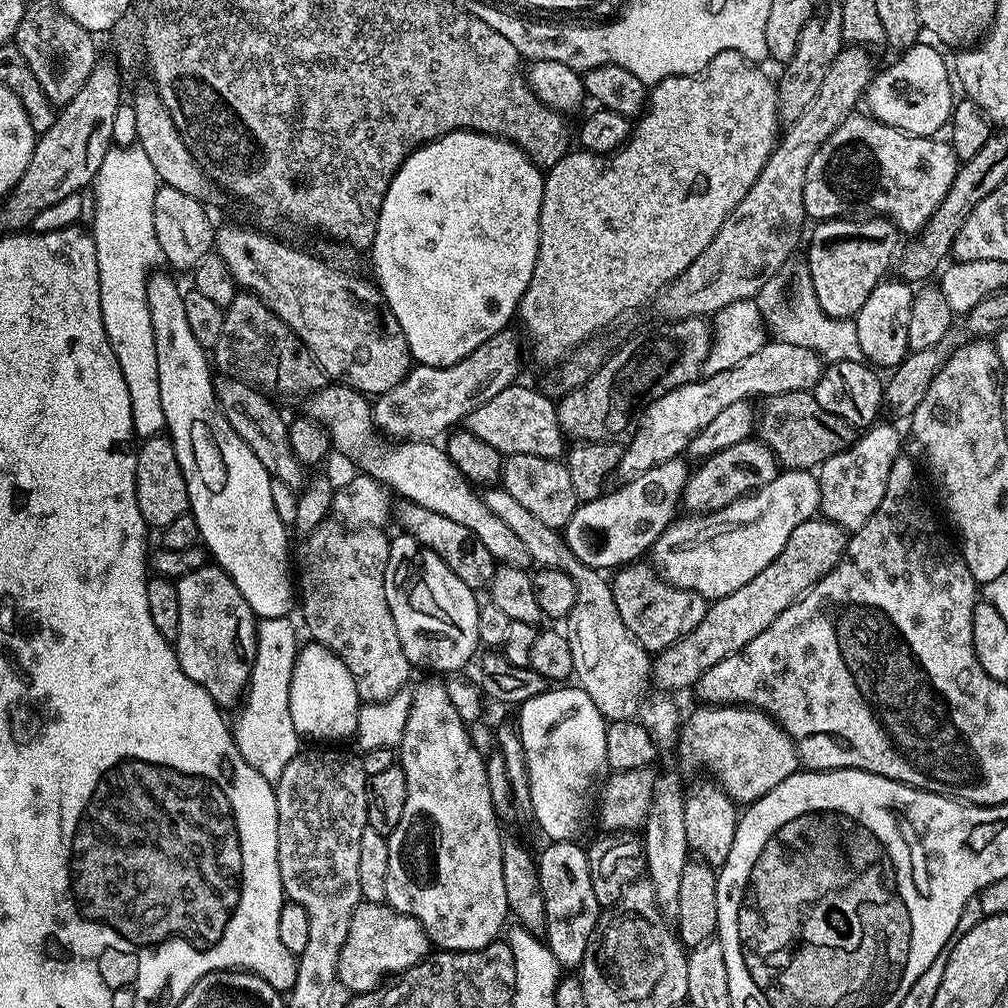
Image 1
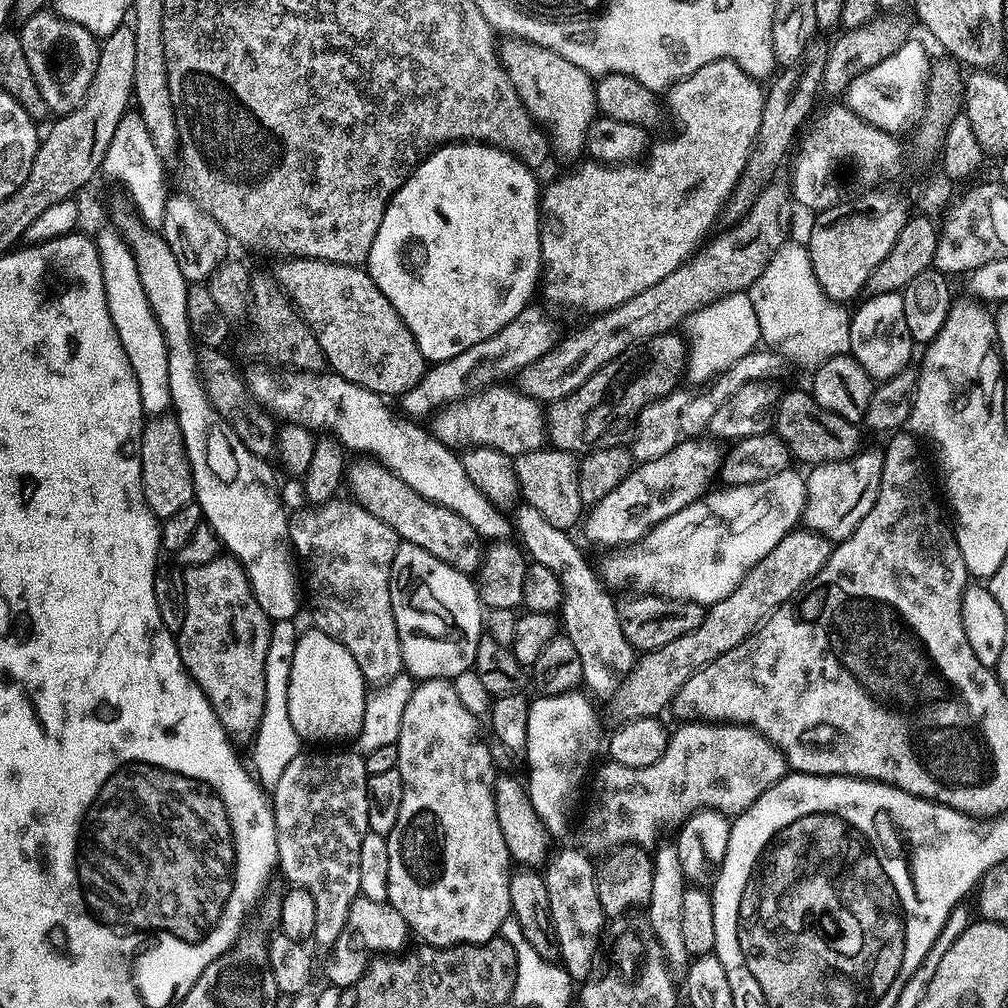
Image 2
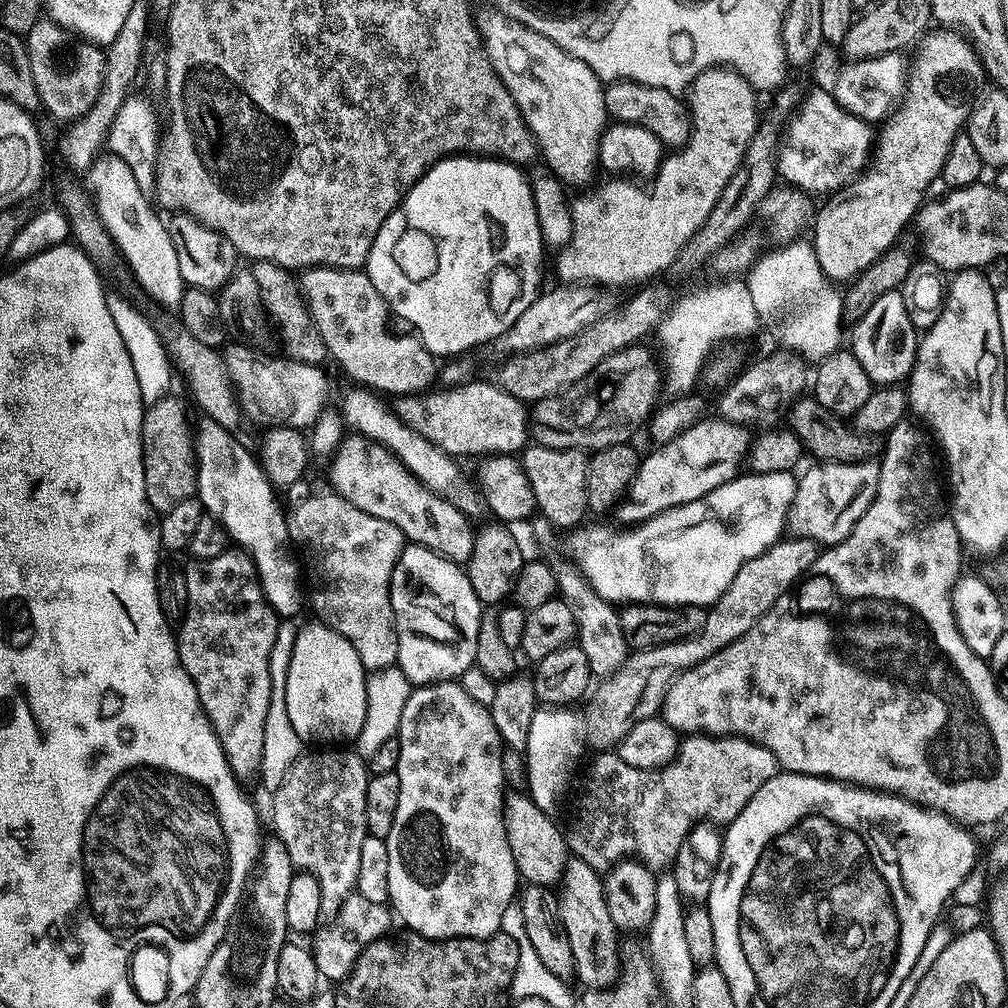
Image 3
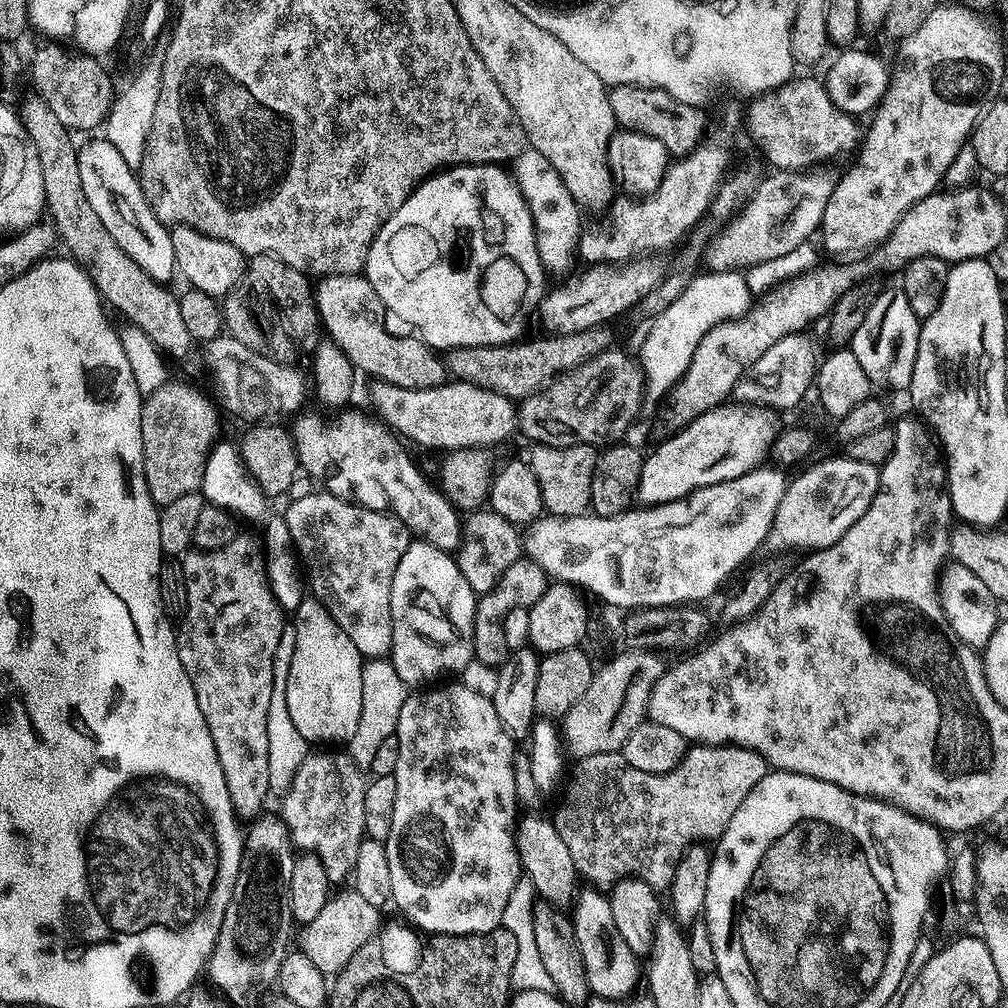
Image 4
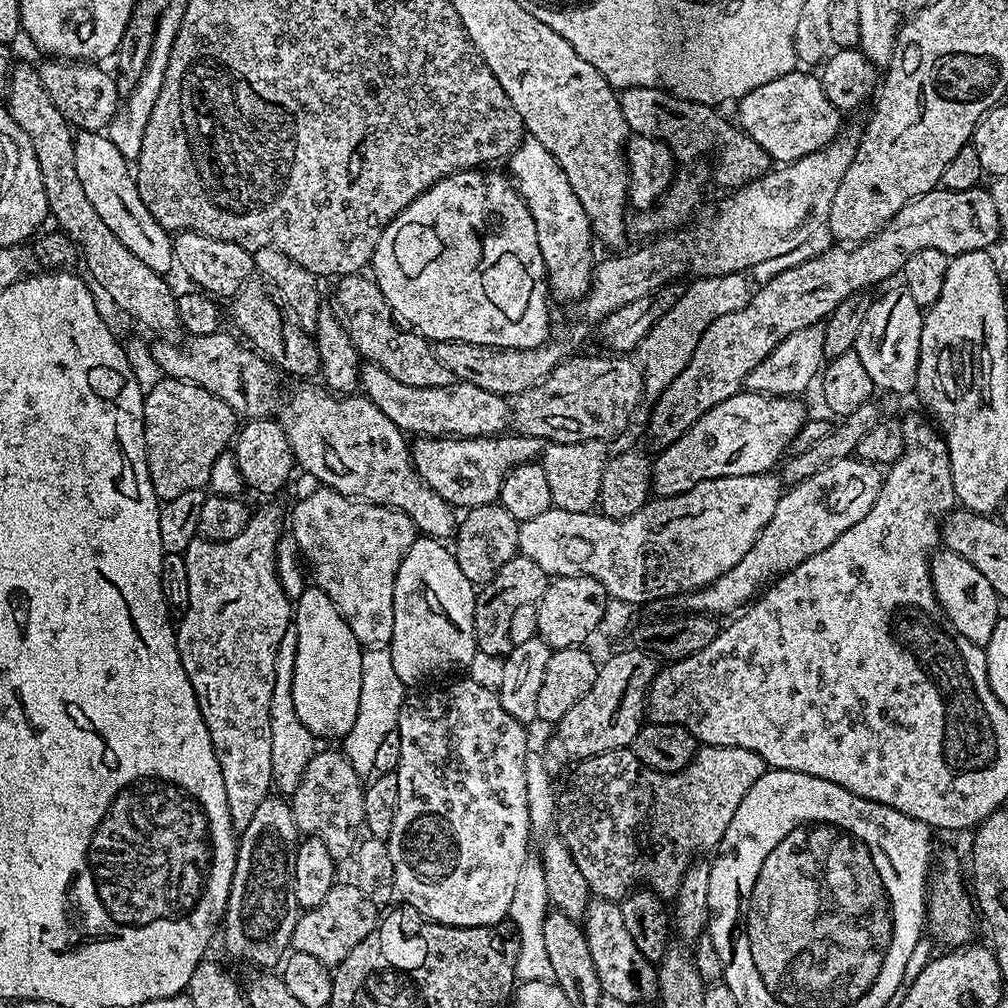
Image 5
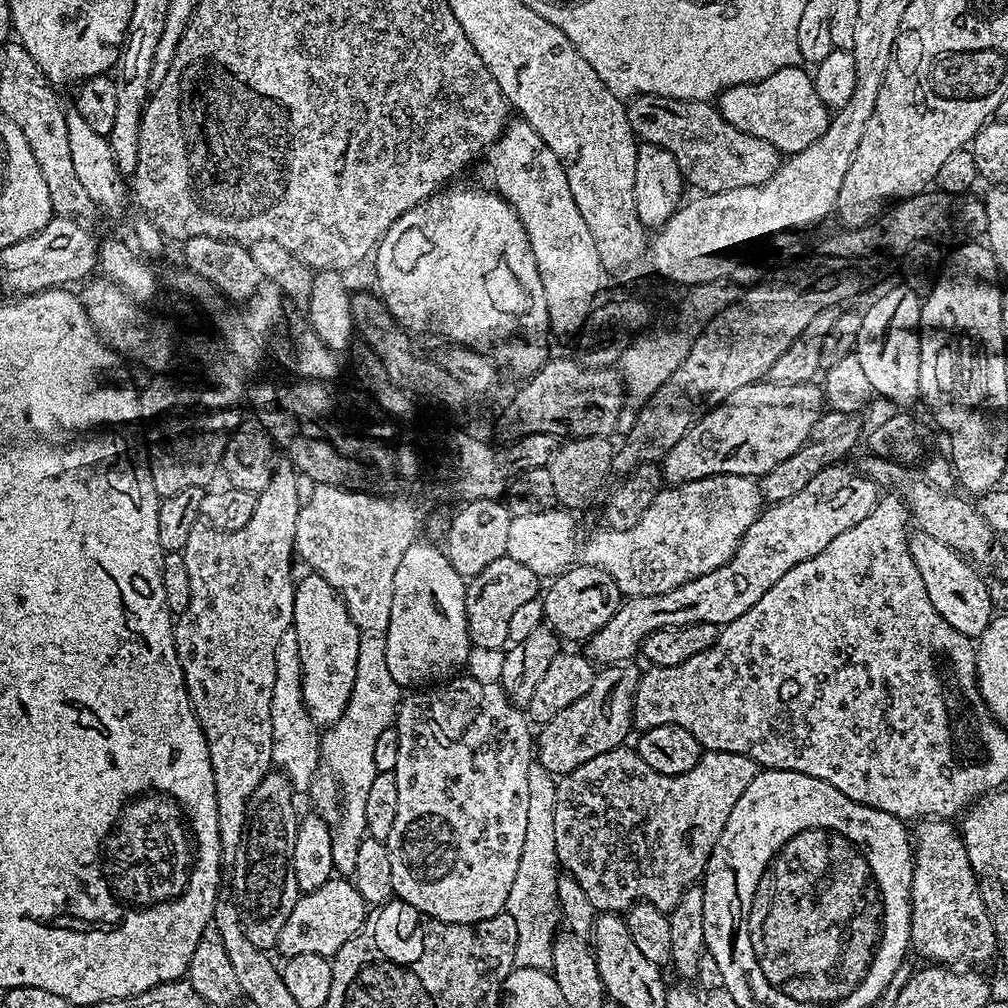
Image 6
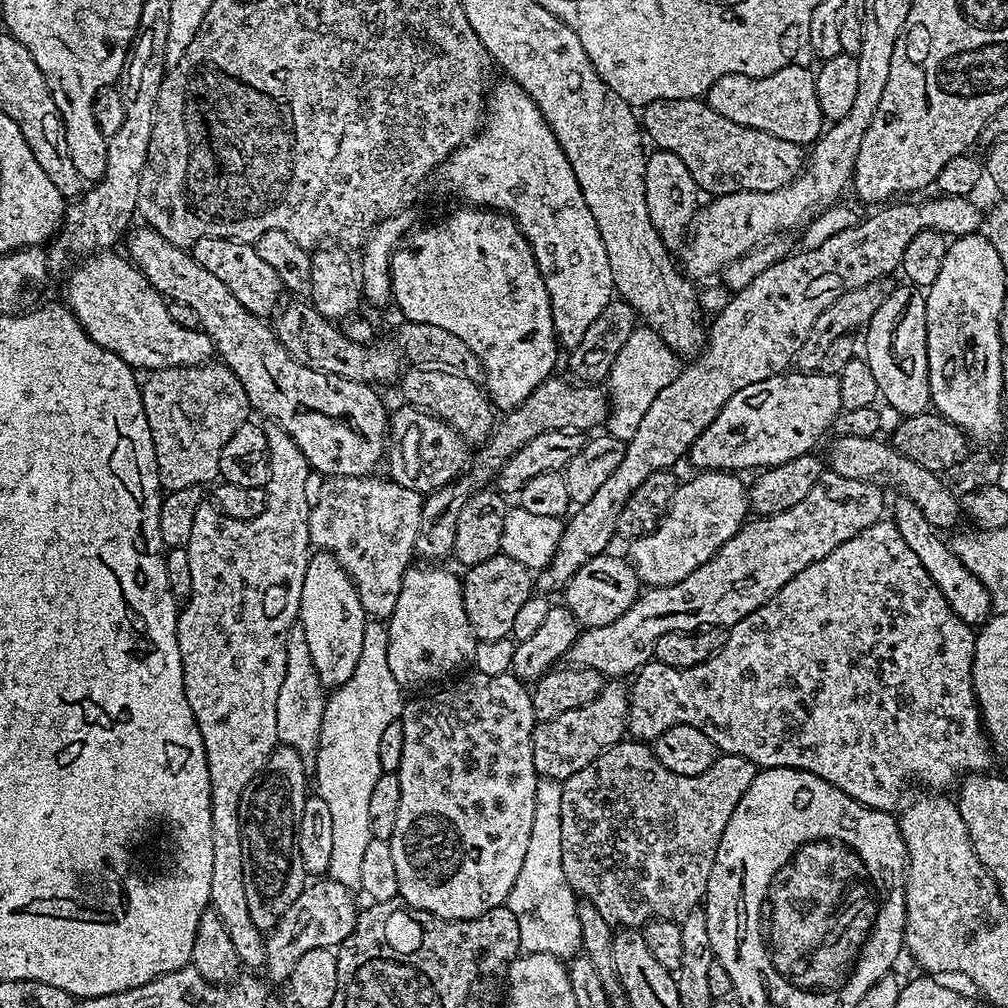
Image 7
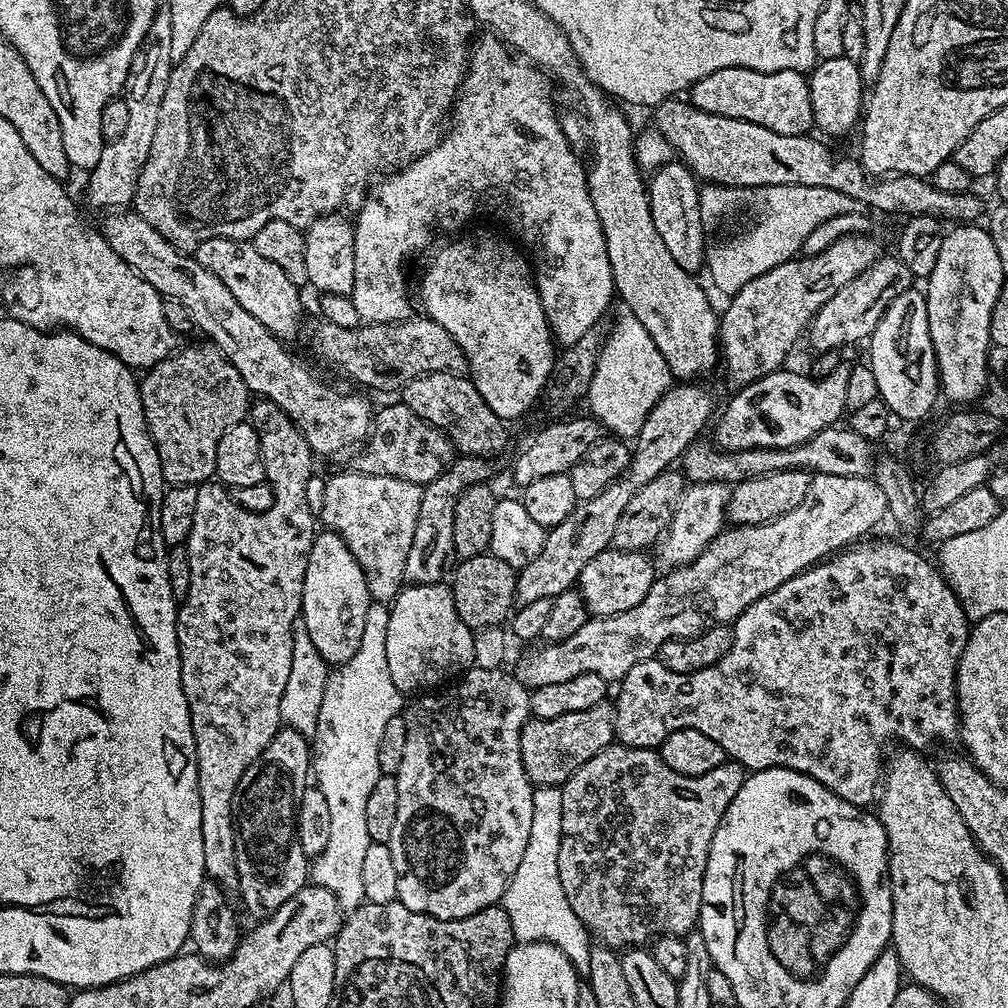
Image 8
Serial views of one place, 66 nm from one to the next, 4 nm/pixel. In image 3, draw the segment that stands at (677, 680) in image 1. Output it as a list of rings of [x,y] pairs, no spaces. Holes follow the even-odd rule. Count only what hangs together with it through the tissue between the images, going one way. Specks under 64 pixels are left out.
[[[788,539],[777,540],[762,554],[758,554],[758,558],[750,558],[750,562],[740,567],[734,582],[730,582],[728,589],[707,609],[708,617],[700,633],[676,640],[673,644],[633,651],[621,668],[605,679],[605,684],[596,693],[591,693],[592,701],[586,711],[586,724],[591,735],[593,732],[600,740],[623,740],[638,720],[651,720],[663,709],[666,694],[681,672],[718,654],[730,646],[730,642],[742,638],[746,630],[753,628],[771,610],[774,602],[778,602],[778,598],[811,569],[818,555],[815,540]]]

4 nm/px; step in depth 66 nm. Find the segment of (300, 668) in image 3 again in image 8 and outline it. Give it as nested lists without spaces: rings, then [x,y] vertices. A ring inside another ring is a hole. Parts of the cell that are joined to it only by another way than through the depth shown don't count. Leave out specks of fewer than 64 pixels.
[[[331,530],[317,531],[312,537],[310,554],[306,562],[306,578],[302,586],[302,602],[300,616],[310,634],[310,642],[318,649],[318,654],[329,666],[339,666],[350,662],[358,650],[358,642],[362,638],[362,626],[366,626],[366,610],[373,604],[372,595],[368,592],[366,578],[362,566],[354,558],[354,554],[346,546],[346,542],[338,533]]]

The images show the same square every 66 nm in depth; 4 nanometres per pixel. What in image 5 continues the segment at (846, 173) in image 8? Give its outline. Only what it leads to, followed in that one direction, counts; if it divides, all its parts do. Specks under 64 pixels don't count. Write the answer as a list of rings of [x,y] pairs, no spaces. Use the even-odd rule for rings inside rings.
[[[626,88],[619,93],[618,101],[629,133],[661,140],[677,161],[696,160],[707,152],[716,152],[716,180],[727,190],[743,188],[751,180],[767,176],[773,167],[766,150],[745,136],[739,127],[731,128],[711,104],[683,100],[663,88]]]

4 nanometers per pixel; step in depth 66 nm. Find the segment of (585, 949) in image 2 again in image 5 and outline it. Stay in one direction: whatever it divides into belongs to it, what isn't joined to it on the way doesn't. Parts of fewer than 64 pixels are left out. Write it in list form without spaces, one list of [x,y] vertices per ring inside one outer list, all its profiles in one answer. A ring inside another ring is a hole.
[[[603,898],[589,899],[582,927],[603,995],[618,998],[622,1002],[630,1002],[634,1006],[639,1005],[639,1000],[657,999],[657,969],[653,961],[647,960],[638,950],[638,946],[634,946],[634,940],[630,938],[630,932],[622,922],[619,903]]]

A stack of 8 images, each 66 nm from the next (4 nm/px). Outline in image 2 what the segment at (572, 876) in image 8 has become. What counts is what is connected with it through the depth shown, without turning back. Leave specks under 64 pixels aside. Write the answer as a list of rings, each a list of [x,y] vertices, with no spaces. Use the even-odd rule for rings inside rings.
[[[688,722],[692,724],[684,724],[677,732],[673,731],[668,738],[668,745],[662,754],[662,758],[658,762],[654,762],[650,766],[642,766],[641,768],[631,768],[630,766],[622,766],[611,762],[601,763],[595,769],[592,784],[592,805],[588,808],[588,828],[592,831],[592,840],[596,844],[608,844],[607,846],[619,846],[622,844],[639,844],[641,846],[652,846],[657,843],[656,834],[658,828],[670,820],[683,822],[692,815],[693,812],[699,811],[701,808],[715,808],[719,812],[723,812],[729,818],[735,818],[740,813],[745,812],[758,797],[764,795],[766,790],[770,790],[770,786],[774,786],[789,771],[788,762],[784,759],[783,752],[776,747],[772,741],[761,732],[747,724],[737,722]]]

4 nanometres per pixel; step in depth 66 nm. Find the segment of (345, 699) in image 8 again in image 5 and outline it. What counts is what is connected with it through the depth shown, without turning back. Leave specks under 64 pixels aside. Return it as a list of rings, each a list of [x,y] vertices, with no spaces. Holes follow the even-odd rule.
[[[387,647],[364,648],[362,658],[362,694],[358,698],[358,718],[350,726],[350,734],[342,741],[342,753],[351,762],[354,770],[361,777],[376,772],[374,758],[378,754],[380,743],[386,734],[397,731],[400,722],[400,711],[406,699],[406,686],[402,678],[394,672],[394,662]]]

